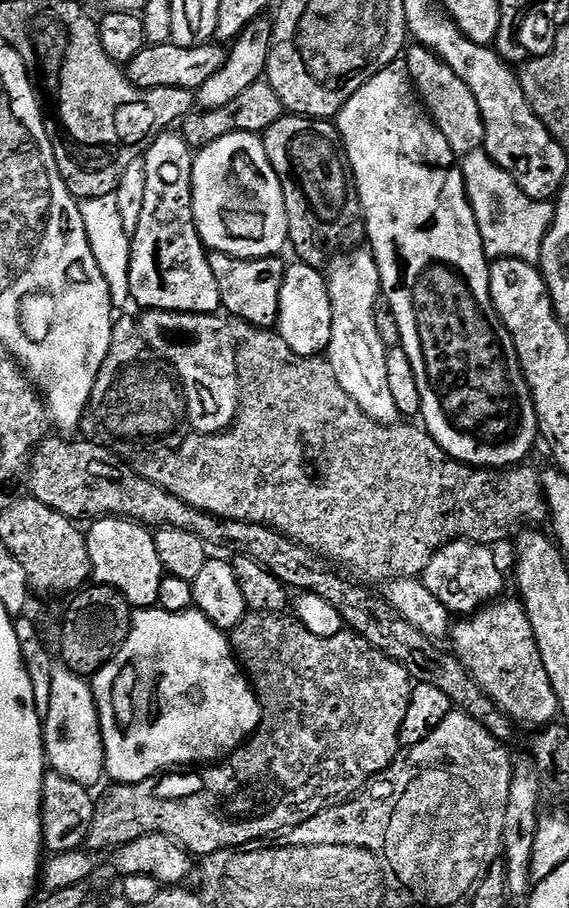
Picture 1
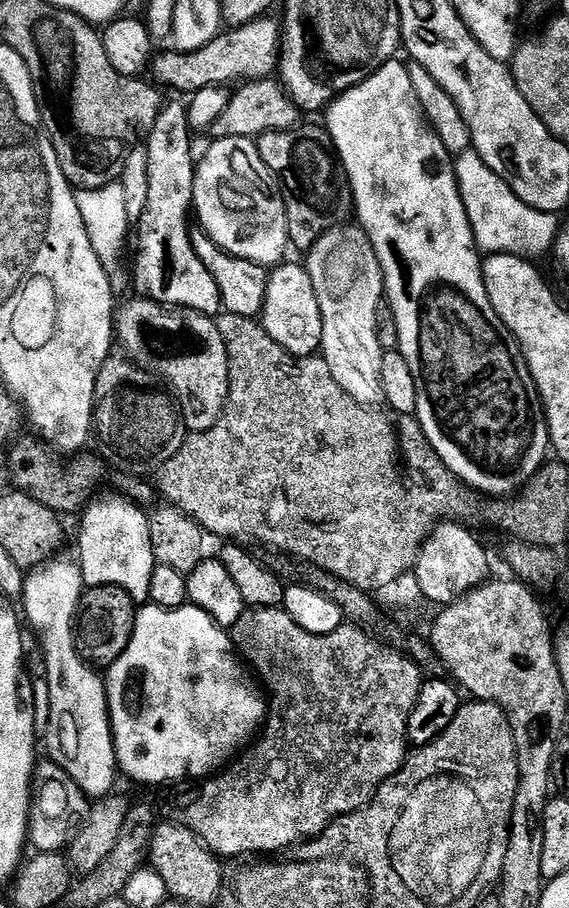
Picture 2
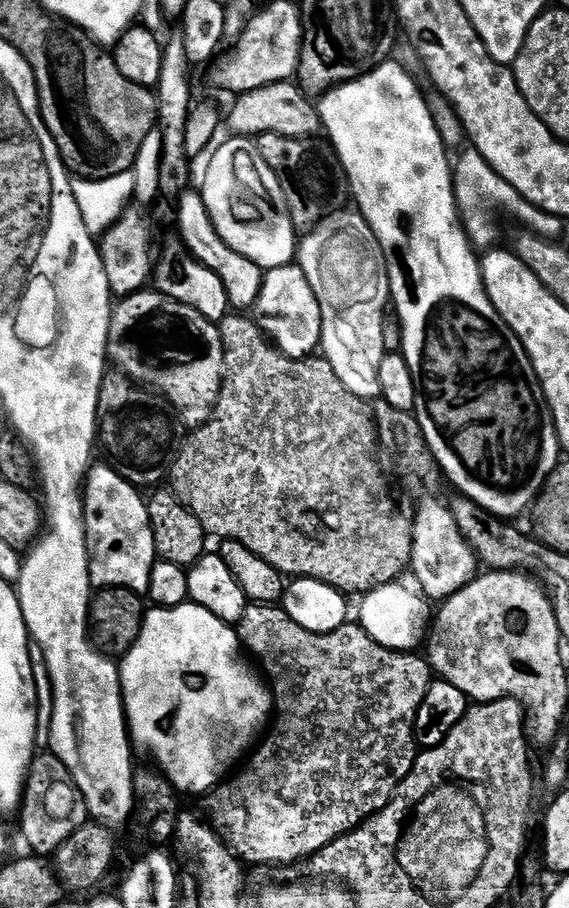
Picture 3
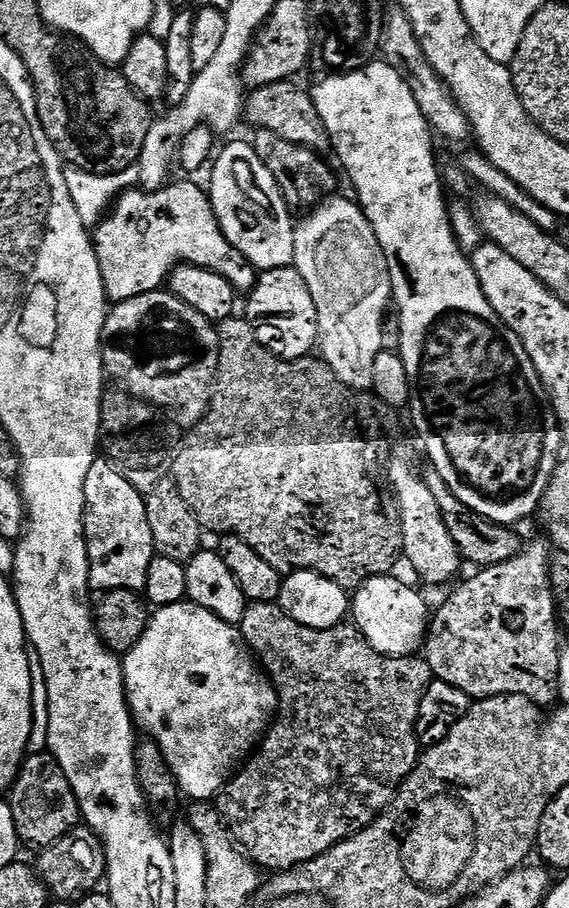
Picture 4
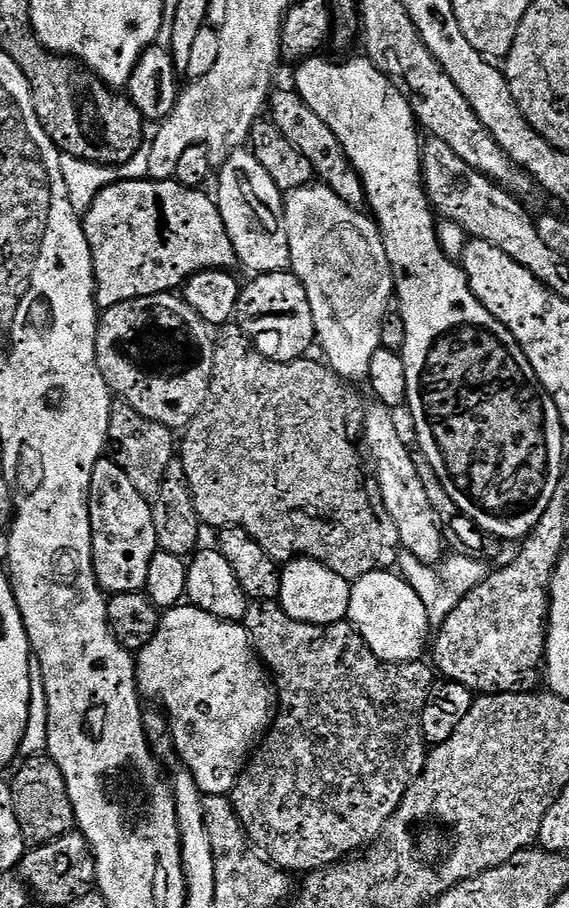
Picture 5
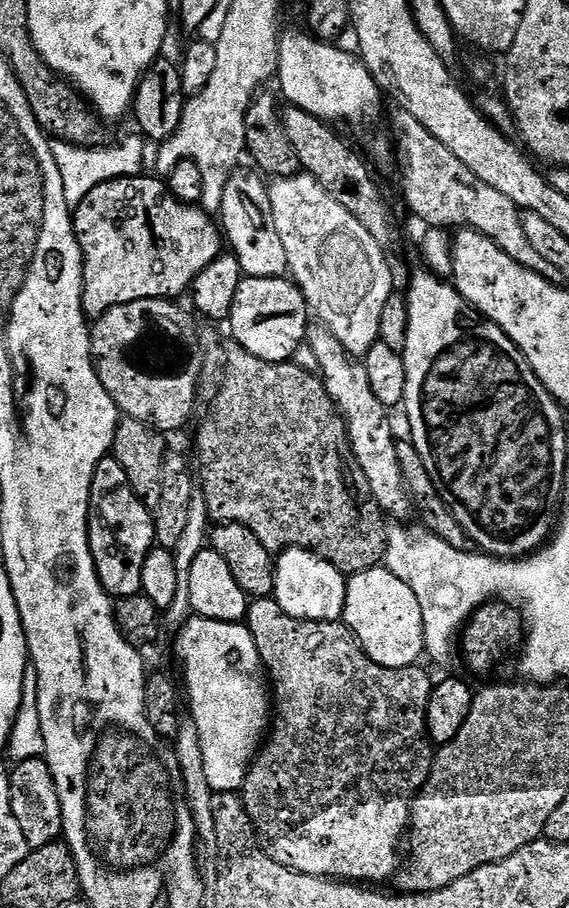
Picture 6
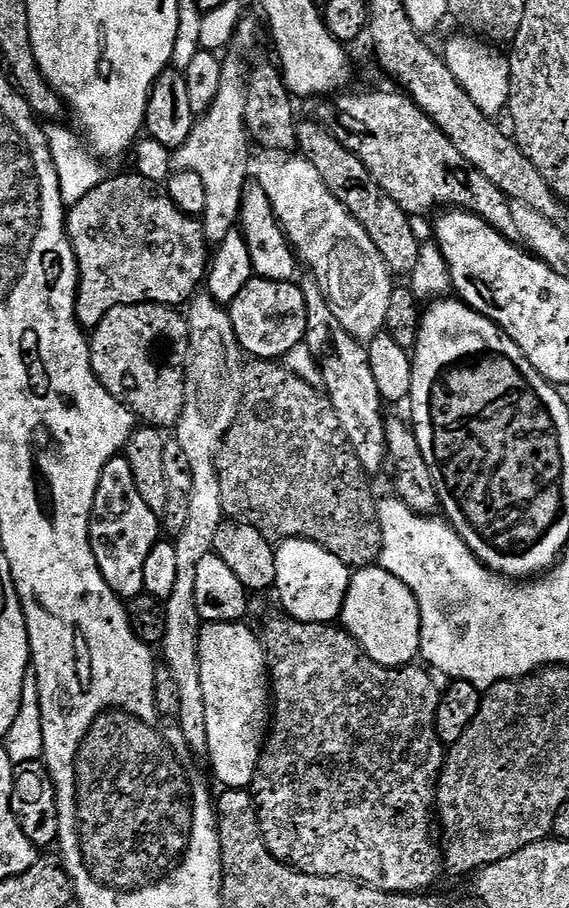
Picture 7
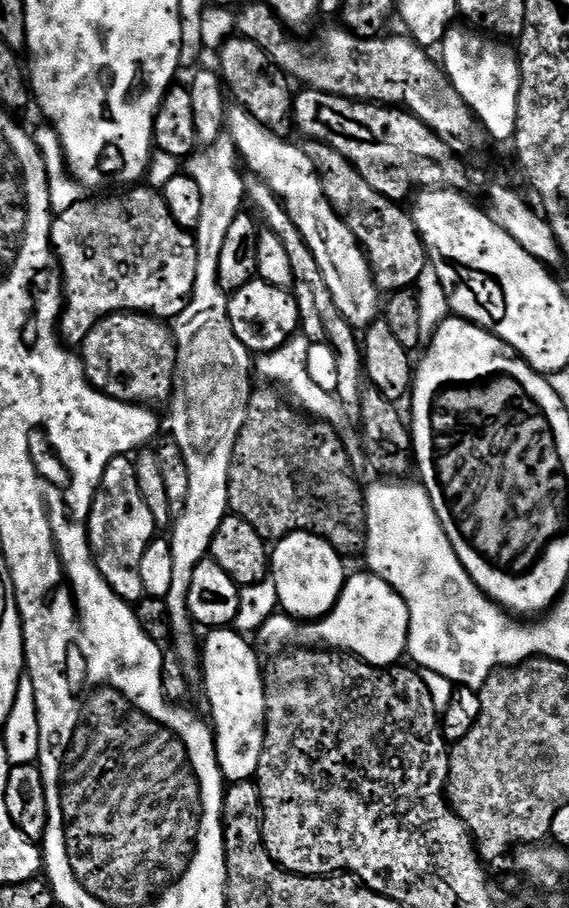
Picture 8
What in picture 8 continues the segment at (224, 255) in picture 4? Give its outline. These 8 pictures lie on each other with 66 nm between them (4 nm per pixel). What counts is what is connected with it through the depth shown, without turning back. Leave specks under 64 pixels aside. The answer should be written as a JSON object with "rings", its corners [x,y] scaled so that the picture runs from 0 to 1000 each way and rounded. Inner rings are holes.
{"rings":[[[232,205],[206,211],[211,211],[206,216],[178,215],[183,216],[178,220],[141,219],[91,243],[91,273],[105,287],[112,311],[112,343],[102,365],[120,381],[146,380],[158,363],[202,344],[251,344],[276,352],[302,355],[327,341],[341,319],[348,287],[343,259],[306,244],[299,227],[292,227],[279,210]]]}

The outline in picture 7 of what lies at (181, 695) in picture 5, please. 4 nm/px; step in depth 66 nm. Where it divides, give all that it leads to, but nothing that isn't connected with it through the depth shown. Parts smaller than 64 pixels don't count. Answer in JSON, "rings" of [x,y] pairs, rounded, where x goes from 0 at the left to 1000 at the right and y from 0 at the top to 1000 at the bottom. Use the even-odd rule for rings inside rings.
{"rings":[[[409,685],[404,687],[360,686],[351,695],[351,733],[355,764],[360,771],[362,784],[362,813],[366,814],[364,836],[373,836],[373,850],[380,854],[380,859],[394,868],[441,869],[443,858],[450,851],[450,845],[457,838],[457,828],[464,825],[467,807],[475,802],[475,741],[471,739],[471,724],[464,720],[464,710],[459,702],[450,700],[434,692],[434,686]]]}

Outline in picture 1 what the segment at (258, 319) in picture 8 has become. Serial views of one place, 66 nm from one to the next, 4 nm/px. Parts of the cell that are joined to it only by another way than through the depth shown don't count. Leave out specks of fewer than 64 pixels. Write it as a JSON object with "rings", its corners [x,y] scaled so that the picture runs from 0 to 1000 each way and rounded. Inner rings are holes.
{"rings":[[[508,290],[499,296],[483,365],[525,392],[559,392],[582,374],[582,330],[571,301],[554,291]]]}

